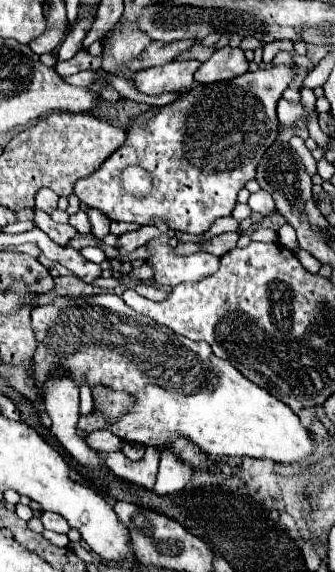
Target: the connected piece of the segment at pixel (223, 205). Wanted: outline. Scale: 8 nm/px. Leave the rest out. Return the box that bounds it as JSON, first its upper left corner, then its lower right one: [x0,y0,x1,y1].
[74,65,298,235]

